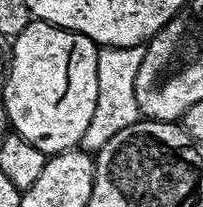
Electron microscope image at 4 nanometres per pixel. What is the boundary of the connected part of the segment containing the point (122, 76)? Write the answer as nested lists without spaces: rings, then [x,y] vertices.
[[[144,45],[134,47],[101,48],[98,52],[98,99],[94,103],[94,115],[90,115],[90,127],[86,127],[82,142],[83,152],[89,155],[99,153],[118,131],[126,131],[134,122],[141,120],[142,114],[136,98],[138,67],[142,67]]]

